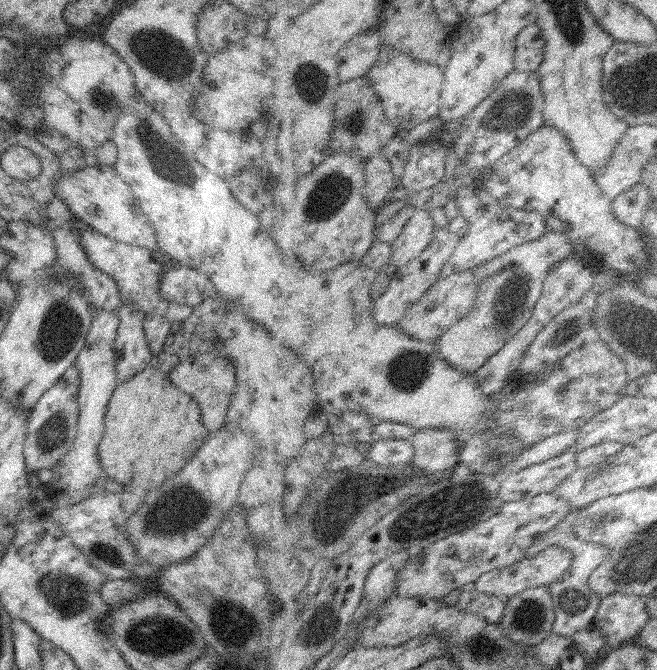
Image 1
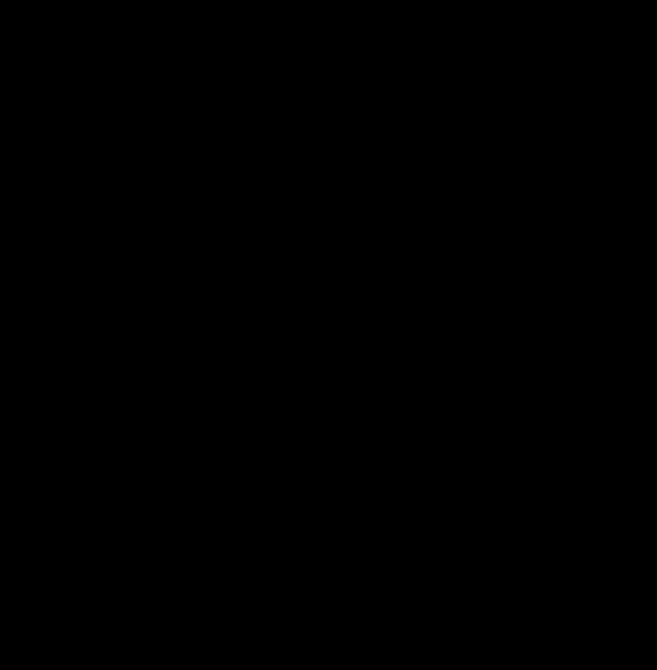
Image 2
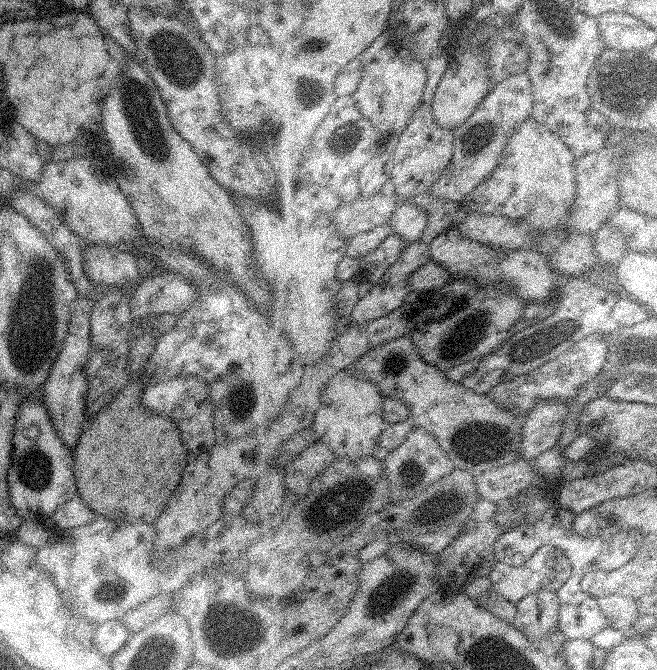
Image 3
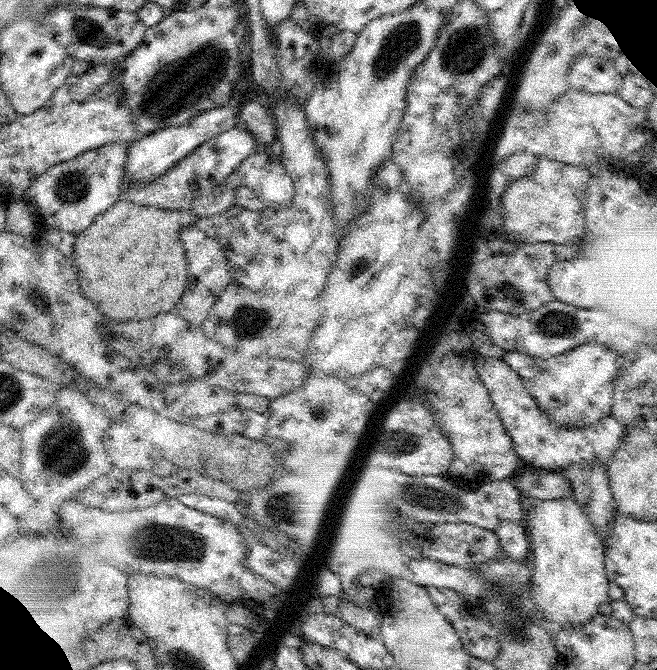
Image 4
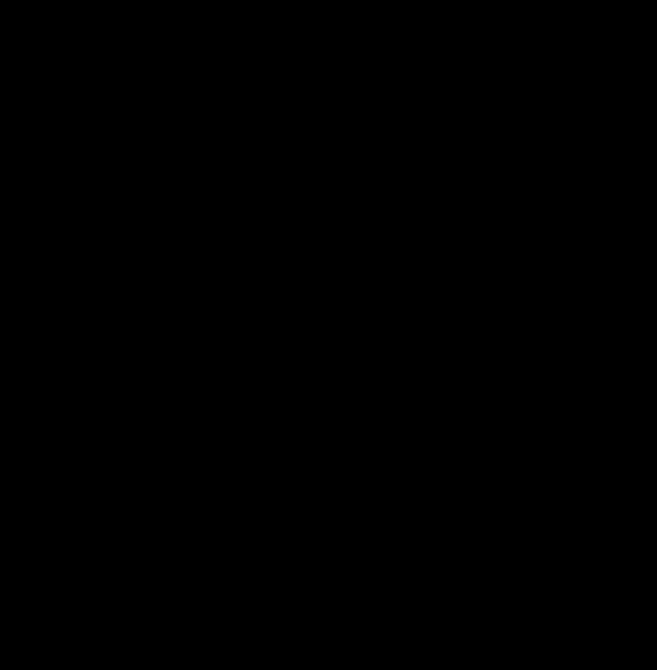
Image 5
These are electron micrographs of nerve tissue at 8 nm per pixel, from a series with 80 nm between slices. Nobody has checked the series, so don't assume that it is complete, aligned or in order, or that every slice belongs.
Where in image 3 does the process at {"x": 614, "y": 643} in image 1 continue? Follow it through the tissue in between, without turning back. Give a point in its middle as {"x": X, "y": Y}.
{"x": 622, "y": 611}

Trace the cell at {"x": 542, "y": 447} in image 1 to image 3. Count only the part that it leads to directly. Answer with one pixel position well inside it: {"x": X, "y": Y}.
{"x": 540, "y": 435}

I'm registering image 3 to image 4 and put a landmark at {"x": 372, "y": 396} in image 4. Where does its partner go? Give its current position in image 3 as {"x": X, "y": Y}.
{"x": 359, "y": 355}

